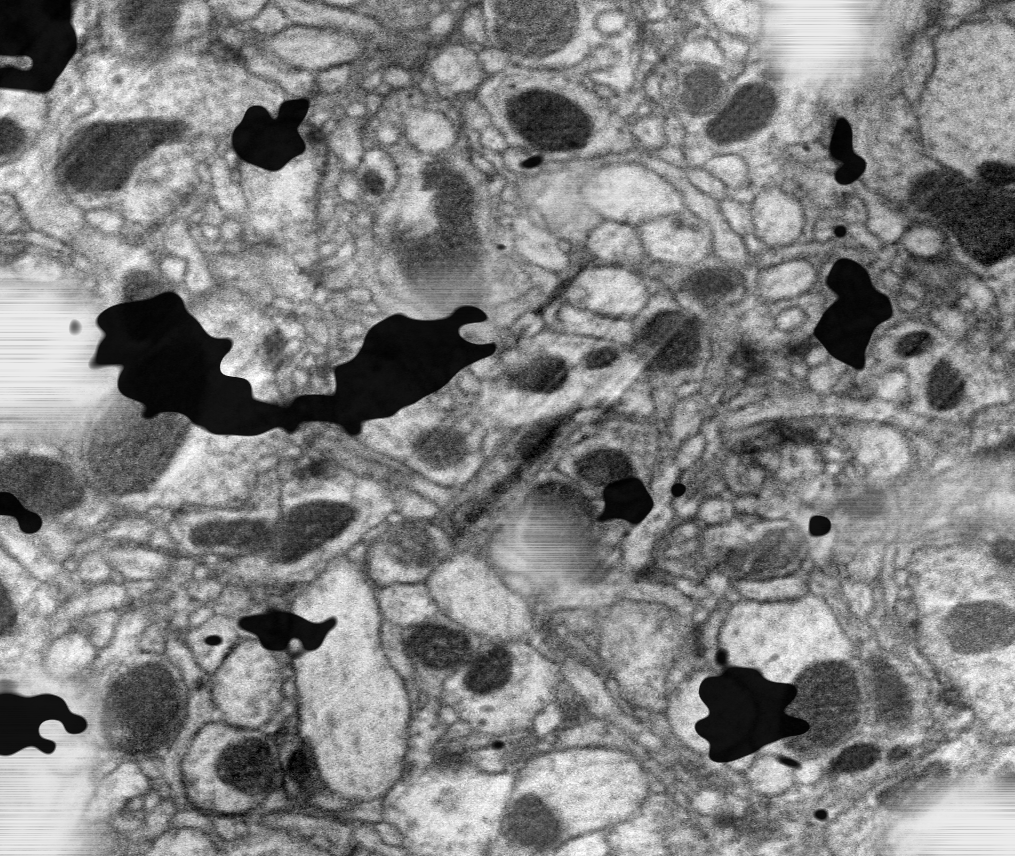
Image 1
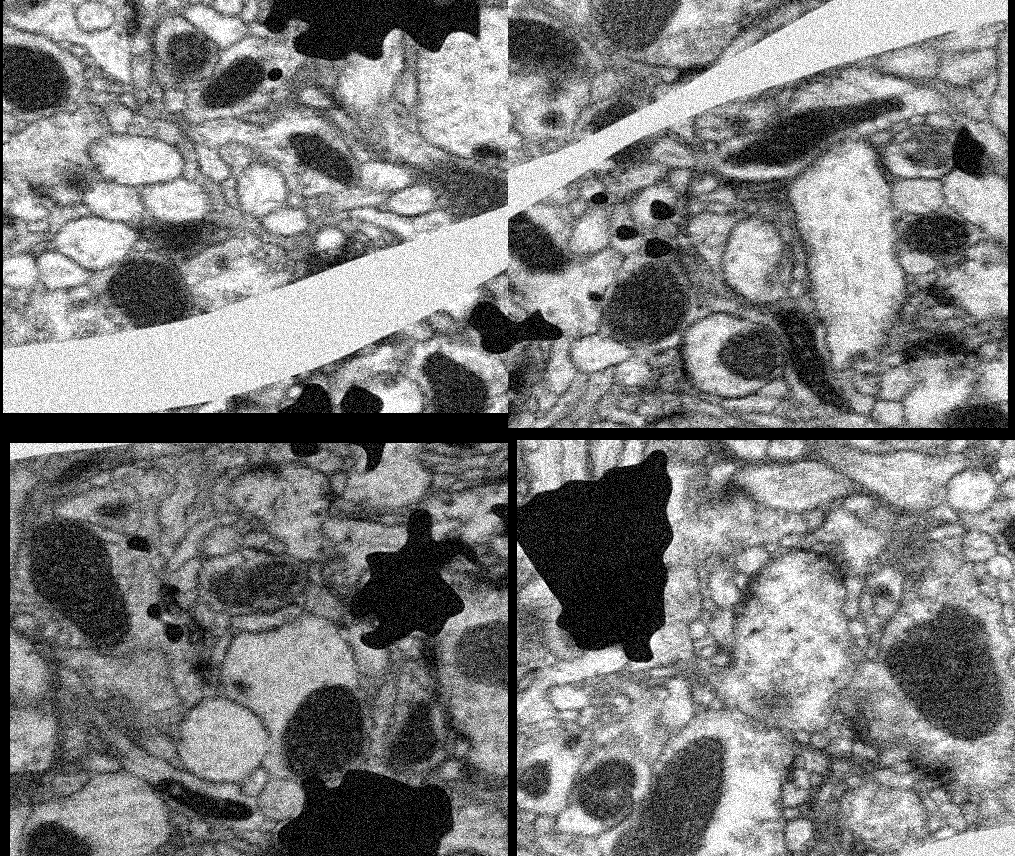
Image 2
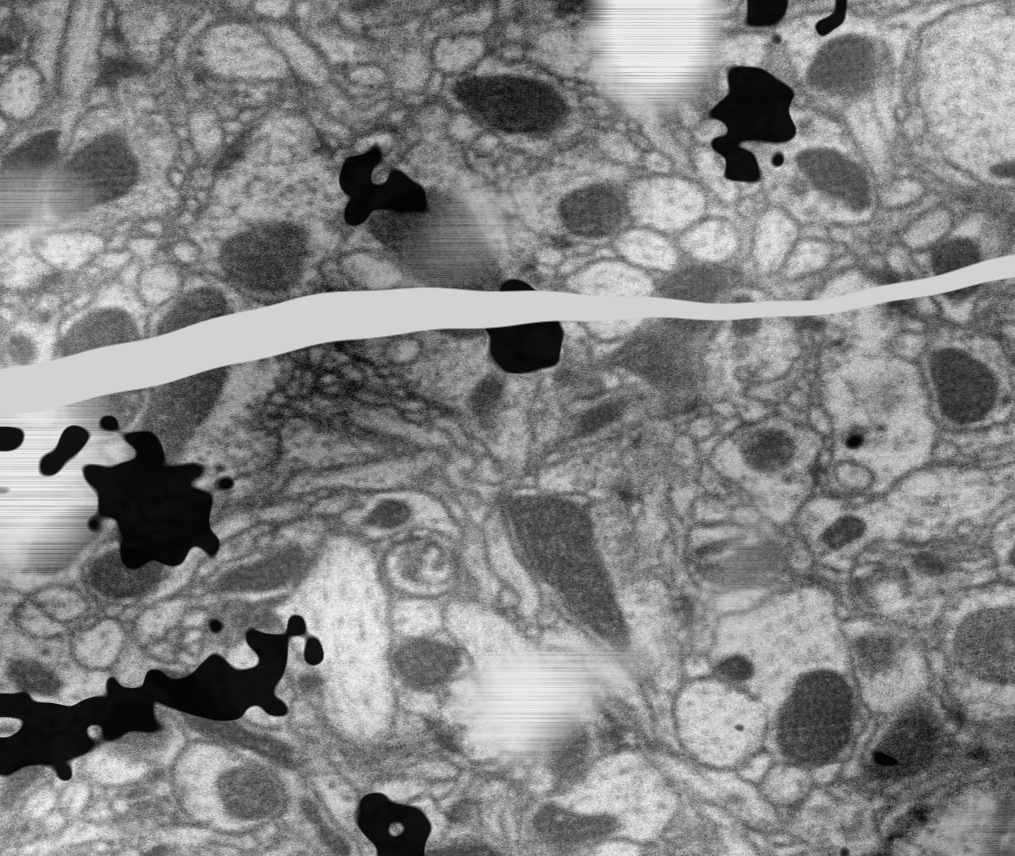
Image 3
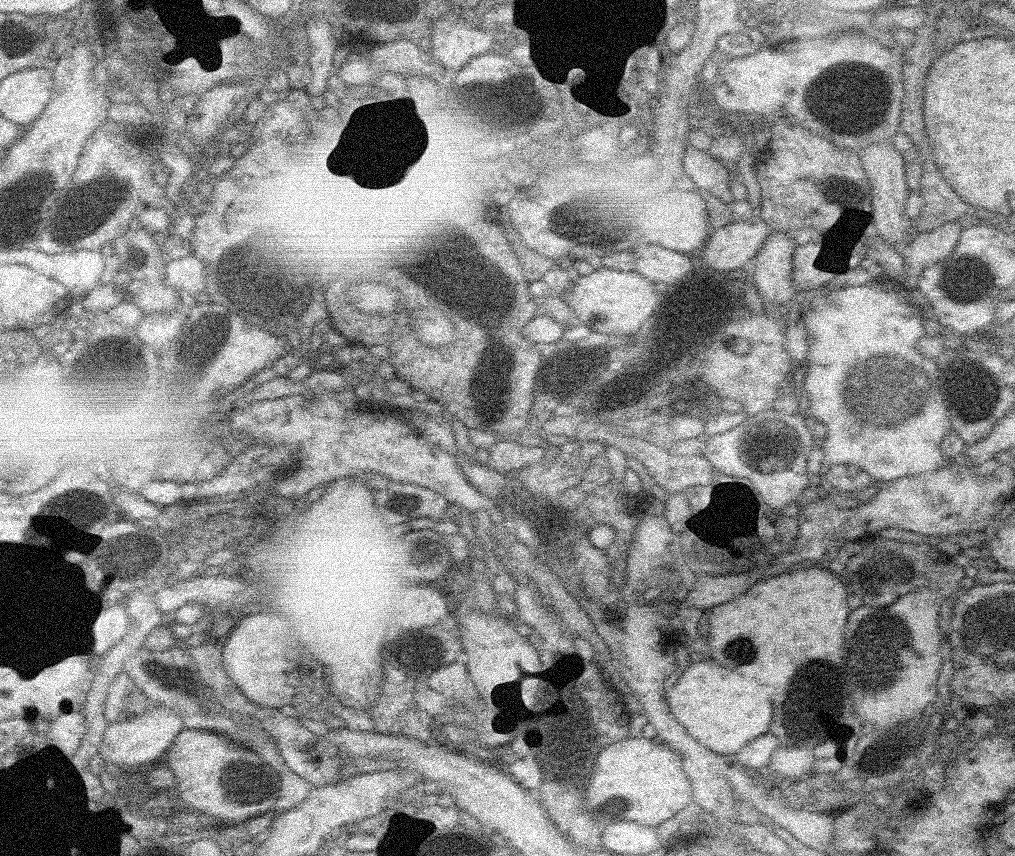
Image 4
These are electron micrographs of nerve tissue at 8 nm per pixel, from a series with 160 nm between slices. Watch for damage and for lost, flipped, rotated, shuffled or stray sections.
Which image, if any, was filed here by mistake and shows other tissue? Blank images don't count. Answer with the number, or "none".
none

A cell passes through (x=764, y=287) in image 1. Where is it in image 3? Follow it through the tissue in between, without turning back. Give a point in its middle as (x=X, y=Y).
(x=810, y=256)

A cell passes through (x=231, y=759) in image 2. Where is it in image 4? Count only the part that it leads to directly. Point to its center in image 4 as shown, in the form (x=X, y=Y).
(x=724, y=711)

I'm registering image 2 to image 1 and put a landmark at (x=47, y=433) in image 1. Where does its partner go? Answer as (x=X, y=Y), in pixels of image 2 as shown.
(x=557, y=853)

